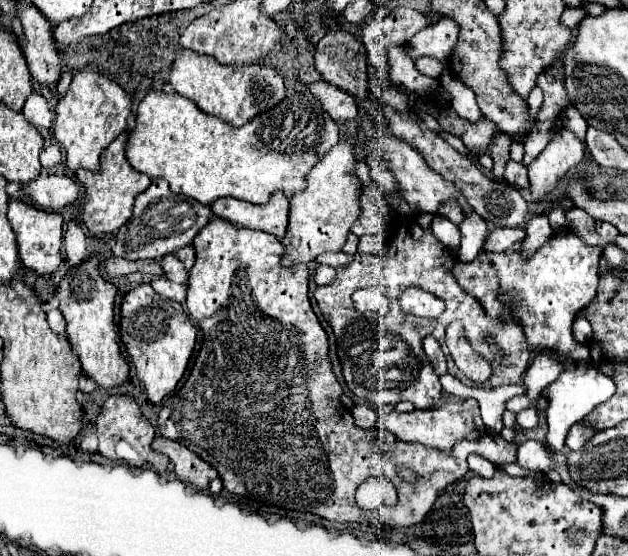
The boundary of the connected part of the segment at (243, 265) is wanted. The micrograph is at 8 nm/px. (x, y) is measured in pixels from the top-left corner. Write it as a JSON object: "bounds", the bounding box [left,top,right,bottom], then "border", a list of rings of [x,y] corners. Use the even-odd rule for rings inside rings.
{"bounds":[158,218,518,526],"border":[[[212,218],[194,238],[192,246],[196,248],[196,264],[192,266],[186,284],[186,306],[192,322],[196,322],[206,336],[190,376],[174,396],[164,400],[162,412],[158,414],[158,430],[164,438],[184,444],[202,460],[210,462],[218,470],[228,492],[246,498],[252,496],[286,510],[312,512],[332,522],[374,524],[384,520],[378,512],[372,514],[358,508],[354,494],[368,476],[384,476],[404,486],[404,490],[398,490],[398,504],[388,508],[392,526],[414,526],[424,520],[436,498],[450,484],[466,476],[468,454],[480,454],[496,466],[516,460],[518,446],[506,442],[502,436],[460,442],[454,446],[452,454],[442,454],[420,442],[402,442],[382,428],[362,430],[354,426],[352,414],[348,414],[340,402],[342,386],[336,380],[328,358],[328,336],[308,298],[308,266],[282,266],[280,260],[284,248],[276,236],[238,228],[222,218]],[[400,468],[412,468],[422,478],[404,482],[398,476]]]}

